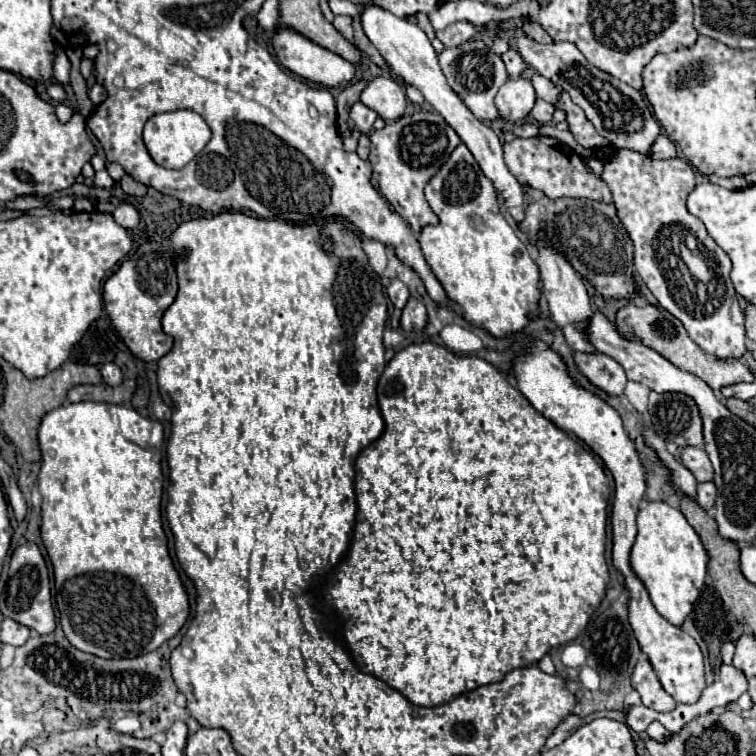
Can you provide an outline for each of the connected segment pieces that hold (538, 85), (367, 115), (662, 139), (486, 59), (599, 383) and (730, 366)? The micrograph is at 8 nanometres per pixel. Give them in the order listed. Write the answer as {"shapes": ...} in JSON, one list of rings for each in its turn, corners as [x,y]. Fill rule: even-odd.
{"shapes":[[[[532,74],[530,82],[532,82],[538,98],[542,98],[542,100],[546,100],[546,102],[550,102],[550,104],[556,104],[556,100],[558,100],[558,96],[560,96],[560,90],[558,90],[548,78],[544,78],[544,76],[540,76],[540,74]]],[[[356,102],[350,110],[350,120],[354,124],[354,130],[362,132],[362,134],[370,134],[372,132],[372,126],[374,126],[374,120],[378,118],[378,114],[370,108],[366,108],[362,102]]],[[[658,136],[652,150],[650,150],[650,156],[654,158],[676,158],[678,156],[678,150],[674,146],[674,142],[668,138],[668,136]]],[[[472,38],[456,48],[444,48],[440,52],[440,68],[450,84],[450,88],[462,98],[462,102],[470,108],[470,112],[480,120],[496,120],[498,110],[494,106],[494,96],[498,88],[508,80],[508,72],[504,68],[502,56],[494,52],[494,48],[488,48],[484,40]]],[[[574,354],[574,362],[578,370],[600,390],[604,390],[608,396],[620,396],[626,386],[626,374],[622,372],[622,366],[606,356],[606,354]]],[[[628,304],[628,306],[620,308],[618,314],[616,314],[616,330],[618,330],[620,336],[624,336],[628,340],[638,340],[644,346],[648,346],[648,348],[656,350],[658,354],[666,356],[666,360],[670,360],[674,366],[678,366],[686,372],[694,372],[714,392],[724,388],[724,386],[730,386],[730,384],[754,380],[754,372],[746,364],[742,364],[740,360],[724,360],[724,358],[716,358],[716,356],[710,356],[710,354],[702,352],[702,348],[698,348],[698,344],[692,342],[686,328],[682,326],[682,322],[662,308],[656,308],[656,306],[650,306],[650,304],[648,306]]]]}

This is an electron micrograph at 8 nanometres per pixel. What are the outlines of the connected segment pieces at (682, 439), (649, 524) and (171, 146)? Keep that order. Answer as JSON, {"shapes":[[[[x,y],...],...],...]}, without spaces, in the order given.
{"shapes":[[[[650,392],[648,412],[652,428],[660,438],[670,440],[680,448],[704,446],[702,420],[698,416],[698,406],[690,396],[676,392]]],[[[648,502],[638,512],[638,536],[630,552],[630,566],[638,580],[650,594],[654,608],[674,626],[680,626],[692,612],[694,600],[698,598],[706,570],[708,556],[694,528],[688,524],[678,508],[666,502]]],[[[176,110],[154,114],[144,124],[144,144],[152,160],[164,168],[182,168],[186,166],[210,140],[210,128],[204,118],[192,110]]]]}

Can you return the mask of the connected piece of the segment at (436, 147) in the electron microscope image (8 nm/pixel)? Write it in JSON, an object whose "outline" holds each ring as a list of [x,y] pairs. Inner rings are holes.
{"outline":[[[414,112],[412,116],[402,116],[386,124],[382,130],[374,130],[370,142],[368,160],[372,164],[372,176],[376,176],[382,196],[396,214],[400,214],[416,234],[428,224],[438,224],[438,216],[424,198],[424,188],[460,144],[460,136],[438,112]]]}

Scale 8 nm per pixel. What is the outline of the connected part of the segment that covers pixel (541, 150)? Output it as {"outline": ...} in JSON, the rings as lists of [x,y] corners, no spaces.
{"outline":[[[536,136],[536,138],[516,138],[512,142],[504,144],[504,160],[514,174],[514,178],[520,184],[530,184],[538,190],[542,190],[550,198],[592,198],[592,200],[610,200],[610,188],[602,184],[600,176],[594,176],[588,166],[582,162],[582,158],[572,152],[568,146],[548,138],[548,136]]]}

